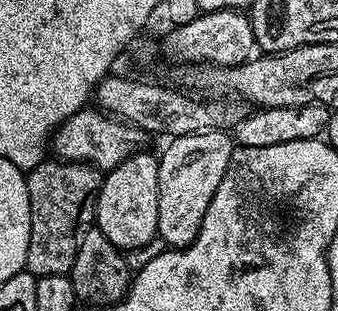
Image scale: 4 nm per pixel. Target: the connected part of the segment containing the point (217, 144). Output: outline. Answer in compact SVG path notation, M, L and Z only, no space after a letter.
M209 130L207 132L191 132L167 141L164 153L159 153L158 159L158 236L165 240L169 249L189 248L198 238L202 230L202 222L206 210L210 210L210 202L226 174L228 164L232 160L234 140L227 136L224 130Z

